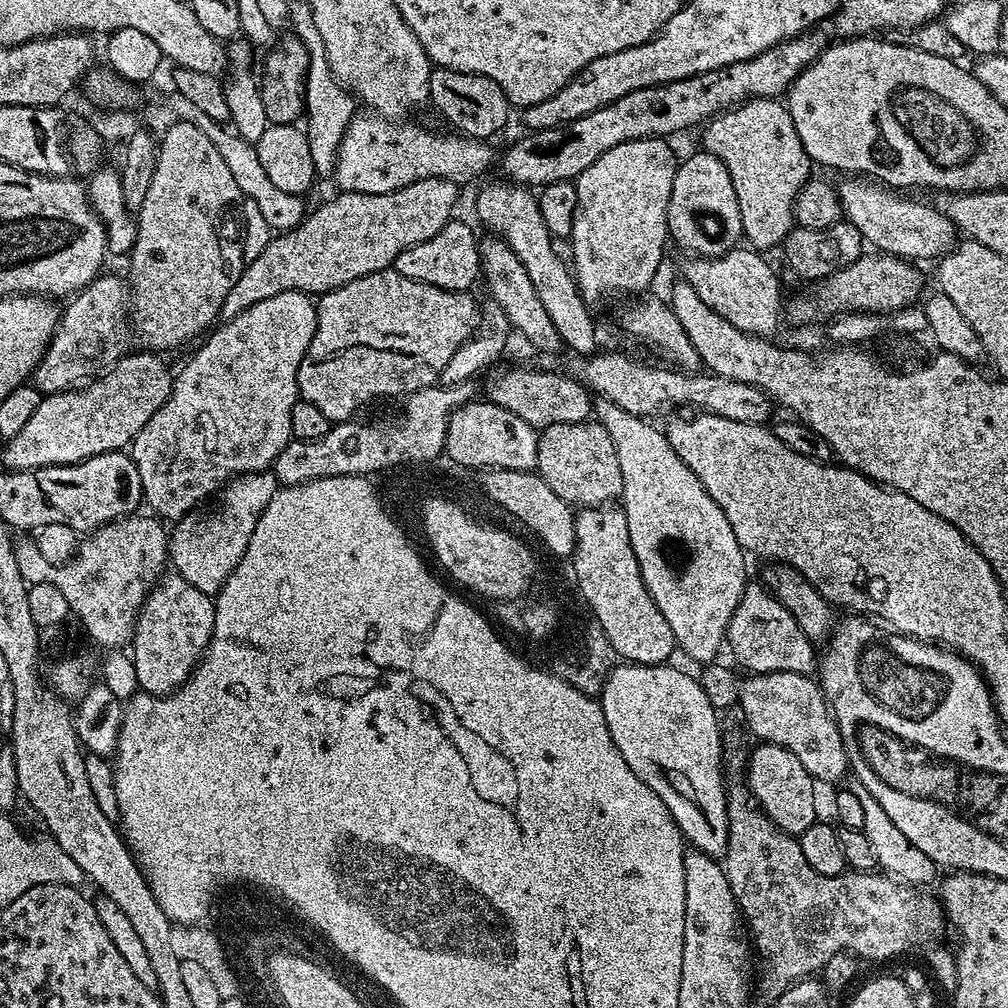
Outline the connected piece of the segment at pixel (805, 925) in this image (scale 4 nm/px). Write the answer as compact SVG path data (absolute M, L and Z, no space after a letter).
M743 783L736 784L733 788L731 785L727 789L726 797L728 807L728 841L724 846L722 867L726 878L730 882L730 890L734 894L736 905L740 908L741 917L747 931L750 933L750 940L754 945L755 955L758 957L758 984L760 980L760 996L762 999L768 1000L768 1002L775 1002L797 980L802 980L819 973L826 961L839 952L851 952L853 956L859 958L861 961L888 960L891 956L896 956L899 952L906 951L911 944L920 944L923 940L934 940L930 942L939 941L936 939L943 932L946 932L944 909L940 907L939 899L935 895L927 896L924 890L921 890L919 887L903 883L899 879L895 879L880 870L870 872L848 870L839 876L823 876L822 874L818 874L808 865L806 857L802 855L799 839L791 832L783 832L766 813L761 812L759 807L750 799L750 793Z

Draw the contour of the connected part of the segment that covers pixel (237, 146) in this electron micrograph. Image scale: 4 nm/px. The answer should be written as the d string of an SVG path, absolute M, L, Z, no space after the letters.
M150 88L146 92L146 124L145 131L148 131L153 137L164 136L170 126L180 121L188 121L191 125L197 126L202 134L209 138L210 142L218 149L218 154L225 159L226 166L229 167L230 174L234 177L234 182L245 196L245 199L251 200L256 204L256 208L261 218L276 232L285 232L296 228L306 215L304 208L304 198L301 195L280 192L265 172L261 170L260 162L255 145L250 145L243 138L231 132L231 129L221 121L215 121L207 117L197 105L188 101L187 97L179 93L176 89L169 89L168 92L162 92L156 88Z

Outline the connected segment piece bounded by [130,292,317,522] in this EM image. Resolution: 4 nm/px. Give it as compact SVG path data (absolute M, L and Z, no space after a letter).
M279 292L274 294L274 298L254 302L254 306L250 306L250 310L242 310L242 314L238 314L234 319L223 321L203 341L205 344L185 362L184 369L175 373L170 398L166 398L166 402L154 414L154 418L150 418L150 422L146 422L146 426L142 426L142 430L135 436L130 445L132 461L134 466L138 466L143 503L149 504L153 508L149 509L157 517L163 518L165 521L170 520L168 522L176 522L181 517L189 515L195 509L192 507L199 500L206 499L211 492L219 493L225 482L251 472L263 472L271 469L273 462L278 458L278 454L282 454L284 447L293 439L290 430L290 410L294 410L298 399L296 383L298 382L298 370L302 366L302 358L316 333L316 309L317 305L314 303L313 297L307 292Z

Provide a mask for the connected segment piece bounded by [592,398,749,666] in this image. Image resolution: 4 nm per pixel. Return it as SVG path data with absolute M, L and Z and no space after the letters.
M596 398L592 401L592 411L594 413L595 423L601 424L606 430L606 434L610 434L610 442L614 442L614 454L618 454L618 467L622 470L622 494L619 499L622 501L622 507L626 514L626 526L630 530L630 546L634 550L634 558L638 558L638 570L642 574L642 582L646 586L646 590L650 594L650 598L654 598L654 606L658 606L658 610L662 610L662 618L666 618L666 622L670 622L670 630L674 630L674 638L676 639L676 647L682 653L685 652L692 660L697 660L697 665L703 666L711 664L717 659L716 656L726 644L728 634L728 623L734 614L734 610L738 606L738 602L742 598L746 581L749 579L748 572L744 569L746 564L746 553L741 547L734 535L734 530L727 521L725 512L713 498L704 486L698 481L697 475L680 458L677 452L668 442L668 437L663 431L660 432L655 428L655 423L649 422L643 416L635 416L626 410L622 410L622 406L614 406L614 402L603 398Z

